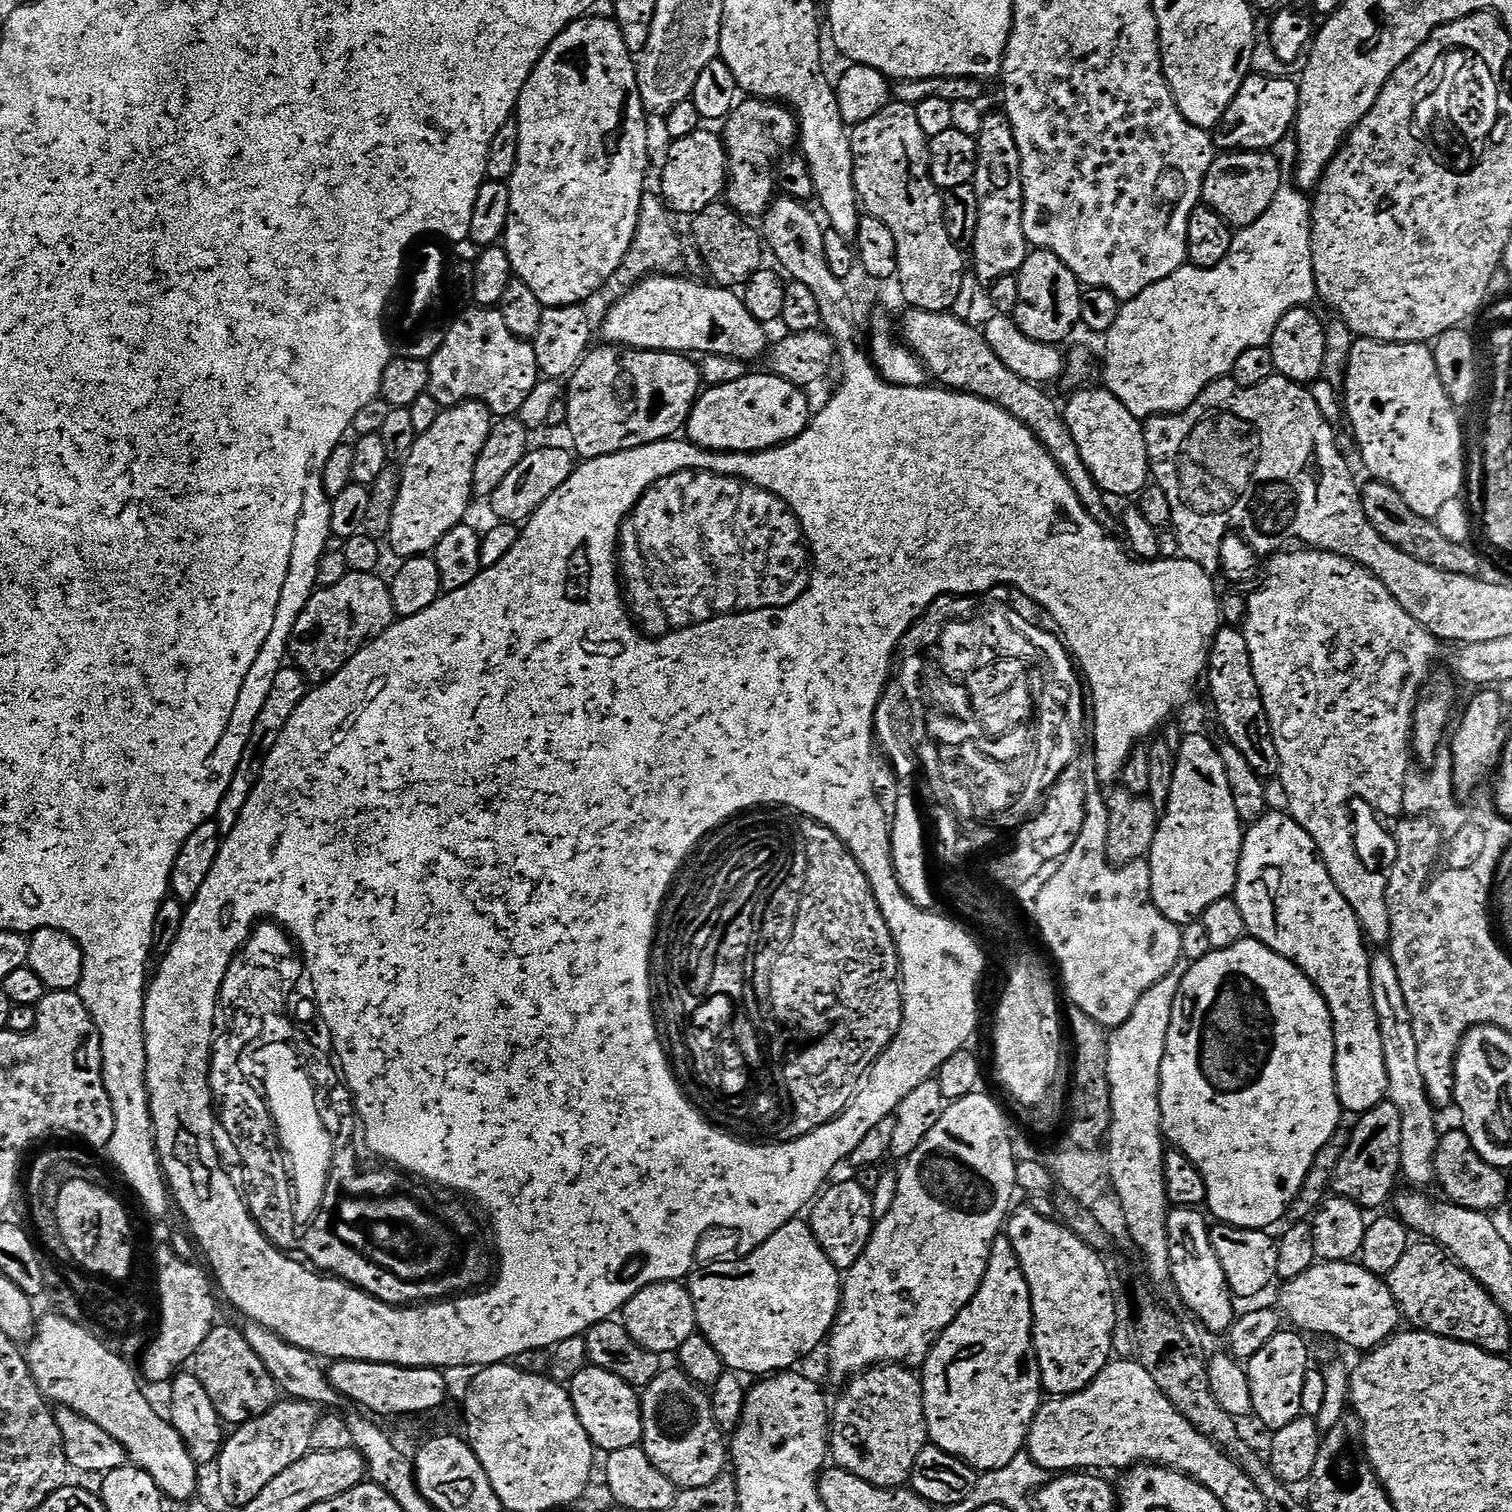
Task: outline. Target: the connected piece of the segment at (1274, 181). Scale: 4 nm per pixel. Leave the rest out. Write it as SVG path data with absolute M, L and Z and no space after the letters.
M1231 149L1217 153L1204 176L1201 201L1236 228L1253 224L1283 187L1282 165L1269 151Z

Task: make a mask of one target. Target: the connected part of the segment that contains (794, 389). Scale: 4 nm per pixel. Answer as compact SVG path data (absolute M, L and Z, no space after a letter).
M764 370L757 376L747 374L736 381L705 387L696 397L692 413L688 415L687 439L699 448L707 448L709 452L764 452L767 448L776 448L808 429L810 411L807 394L803 387Z

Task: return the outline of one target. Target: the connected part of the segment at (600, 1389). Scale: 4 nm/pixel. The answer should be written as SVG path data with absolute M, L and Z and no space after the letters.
M587 1366L571 1380L570 1391L574 1410L601 1453L637 1447L644 1436L644 1412L640 1409L637 1389L604 1368Z

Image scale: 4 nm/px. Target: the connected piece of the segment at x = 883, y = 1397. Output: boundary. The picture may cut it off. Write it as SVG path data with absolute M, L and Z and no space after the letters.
M876 1365L852 1381L832 1408L829 1447L833 1463L879 1488L905 1485L911 1464L927 1445L919 1377L903 1365Z

